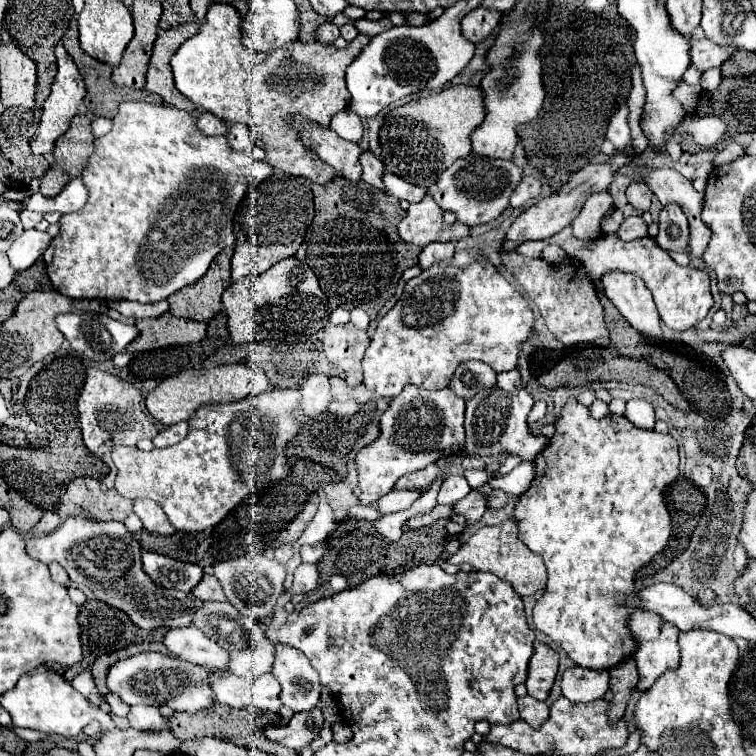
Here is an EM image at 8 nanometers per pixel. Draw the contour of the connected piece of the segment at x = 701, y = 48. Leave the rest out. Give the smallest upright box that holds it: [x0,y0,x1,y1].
[690,39,736,71]

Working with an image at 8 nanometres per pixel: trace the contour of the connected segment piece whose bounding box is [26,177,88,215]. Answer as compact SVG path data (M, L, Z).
M76 177L56 197L44 197L42 193L32 193L26 207L32 209L32 211L40 211L40 213L58 211L58 213L64 215L64 213L80 211L86 203L86 197L88 197L86 187L82 185L82 179Z

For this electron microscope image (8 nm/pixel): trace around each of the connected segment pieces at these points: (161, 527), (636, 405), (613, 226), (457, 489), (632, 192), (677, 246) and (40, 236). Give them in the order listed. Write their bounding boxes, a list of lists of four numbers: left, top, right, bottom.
[[134,499,176,535],[626,399,654,429],[602,209,622,235],[438,475,470,503],[626,181,652,211],[656,203,688,253],[8,231,52,271]]

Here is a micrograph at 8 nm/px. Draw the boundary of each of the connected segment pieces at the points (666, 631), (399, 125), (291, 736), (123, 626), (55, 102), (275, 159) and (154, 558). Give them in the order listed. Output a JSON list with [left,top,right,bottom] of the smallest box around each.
[[634,625,680,691],[380,85,484,187],[274,707,324,753],[54,599,166,681],[30,45,86,155],[172,3,370,185],[142,553,204,593]]

